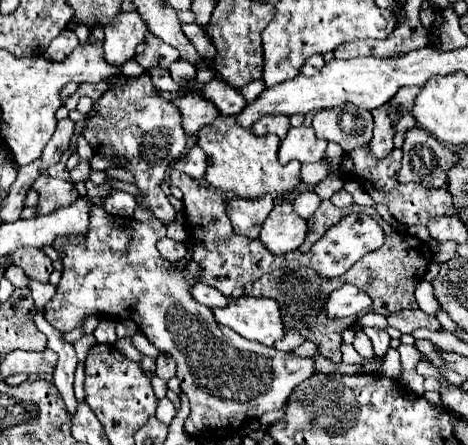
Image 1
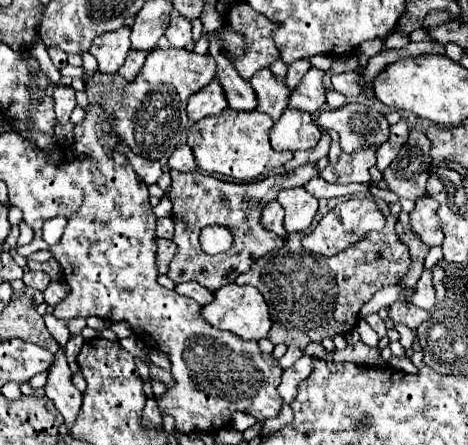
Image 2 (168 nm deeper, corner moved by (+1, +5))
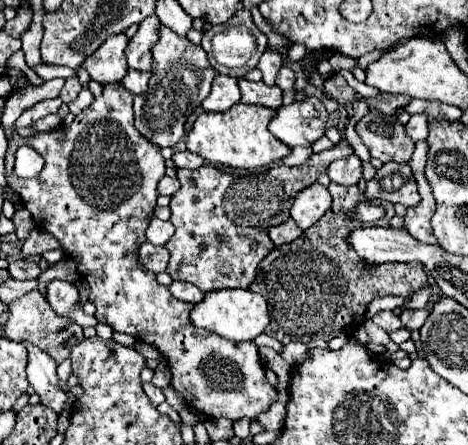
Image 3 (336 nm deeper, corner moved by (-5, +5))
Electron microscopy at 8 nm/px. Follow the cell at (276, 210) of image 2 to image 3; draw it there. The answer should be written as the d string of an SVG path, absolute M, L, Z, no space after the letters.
M284 221L282 225L276 225L276 227L270 227L268 229L268 235L272 237L274 245L282 245L282 243L290 243L294 239L298 239L302 235L302 229L292 221Z

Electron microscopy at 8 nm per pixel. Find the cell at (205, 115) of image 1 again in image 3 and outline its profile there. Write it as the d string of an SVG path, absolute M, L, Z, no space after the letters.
M216 75L212 81L212 91L210 95L202 101L204 111L228 111L232 105L240 101L240 89L238 89L238 79L228 77L228 75Z

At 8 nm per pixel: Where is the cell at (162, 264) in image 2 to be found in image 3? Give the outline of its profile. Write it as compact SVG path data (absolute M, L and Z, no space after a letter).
M144 243L140 247L140 253L138 253L142 265L146 265L146 269L154 271L154 273L162 273L166 271L166 265L168 265L168 259L170 259L170 251L162 245L152 245L152 243Z

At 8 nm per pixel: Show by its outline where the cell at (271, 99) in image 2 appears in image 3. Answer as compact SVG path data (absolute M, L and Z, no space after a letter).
M266 49L258 61L258 69L262 71L262 81L266 85L276 85L276 77L280 73L280 67L282 67L282 57L276 51Z

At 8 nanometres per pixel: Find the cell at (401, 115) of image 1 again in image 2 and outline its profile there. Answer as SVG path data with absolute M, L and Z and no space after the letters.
M372 147L360 149L356 153L342 153L336 163L328 163L328 167L320 173L324 181L348 185L348 183L370 183L370 167L376 163L376 151Z

